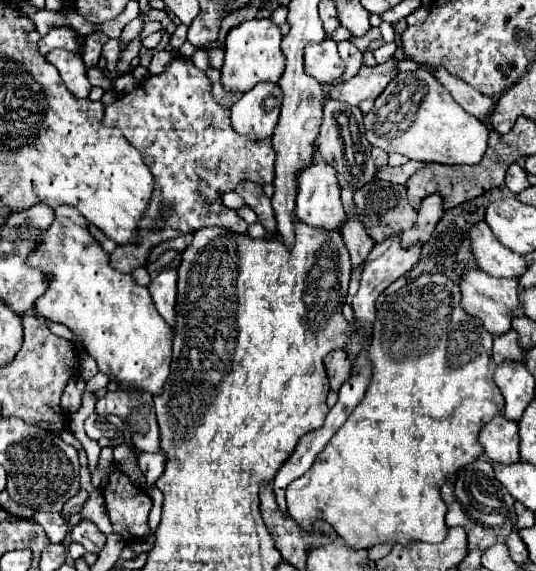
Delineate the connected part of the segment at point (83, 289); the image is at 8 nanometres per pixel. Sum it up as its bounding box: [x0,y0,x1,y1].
[30,205,172,395]

